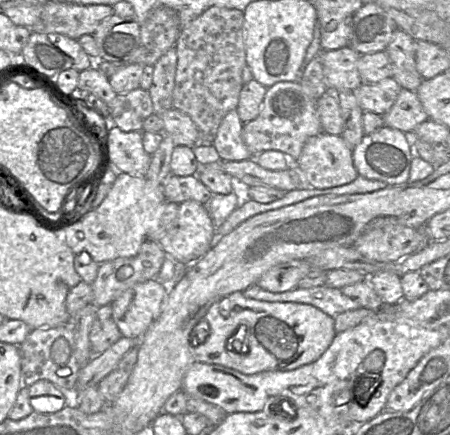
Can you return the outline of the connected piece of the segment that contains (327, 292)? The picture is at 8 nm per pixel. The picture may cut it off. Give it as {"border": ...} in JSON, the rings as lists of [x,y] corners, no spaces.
{"border":[[[254,284],[244,290],[243,294],[247,298],[259,301],[310,304],[332,318],[340,313],[361,308],[357,302],[345,296],[339,288],[328,286],[295,288],[286,292],[273,293]]]}

